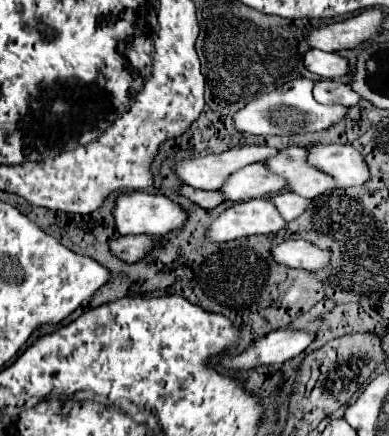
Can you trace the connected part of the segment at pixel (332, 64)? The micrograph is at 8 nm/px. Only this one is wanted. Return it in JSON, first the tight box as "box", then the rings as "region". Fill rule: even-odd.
{"box":[303,50,349,78],"region":[[[309,50],[303,56],[303,64],[309,72],[321,76],[321,78],[339,78],[349,72],[347,60],[341,58],[335,52],[323,52],[323,50]]]}

